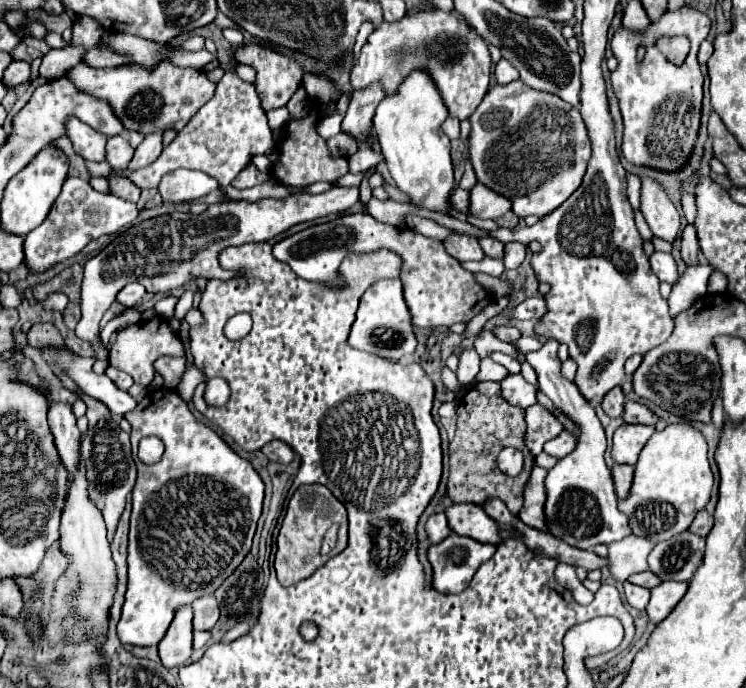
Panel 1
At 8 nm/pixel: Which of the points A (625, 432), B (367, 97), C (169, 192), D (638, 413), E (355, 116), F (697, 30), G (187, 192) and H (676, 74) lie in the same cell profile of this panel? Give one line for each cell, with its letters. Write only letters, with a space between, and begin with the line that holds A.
A
B E
C G
D
F H

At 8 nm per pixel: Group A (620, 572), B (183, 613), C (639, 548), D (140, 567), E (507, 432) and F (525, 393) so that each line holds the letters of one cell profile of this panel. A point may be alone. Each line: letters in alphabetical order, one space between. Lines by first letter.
A C
B
D
E
F

